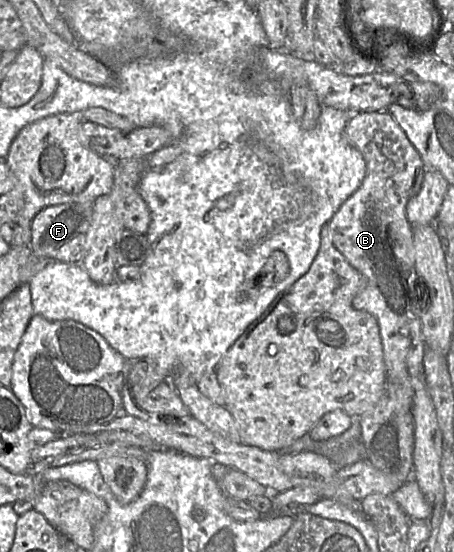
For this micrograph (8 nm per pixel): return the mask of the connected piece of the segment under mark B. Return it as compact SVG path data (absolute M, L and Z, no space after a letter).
M388 111L351 113L344 129L345 139L363 156L366 175L361 186L338 209L329 221L331 239L348 263L365 279L365 287L354 297L357 310L373 315L379 325L386 367L386 393L402 406L413 406L418 387L425 387L422 316L429 308L429 288L417 278L413 244L413 226L406 216L408 201L418 194L425 174L420 154Z

